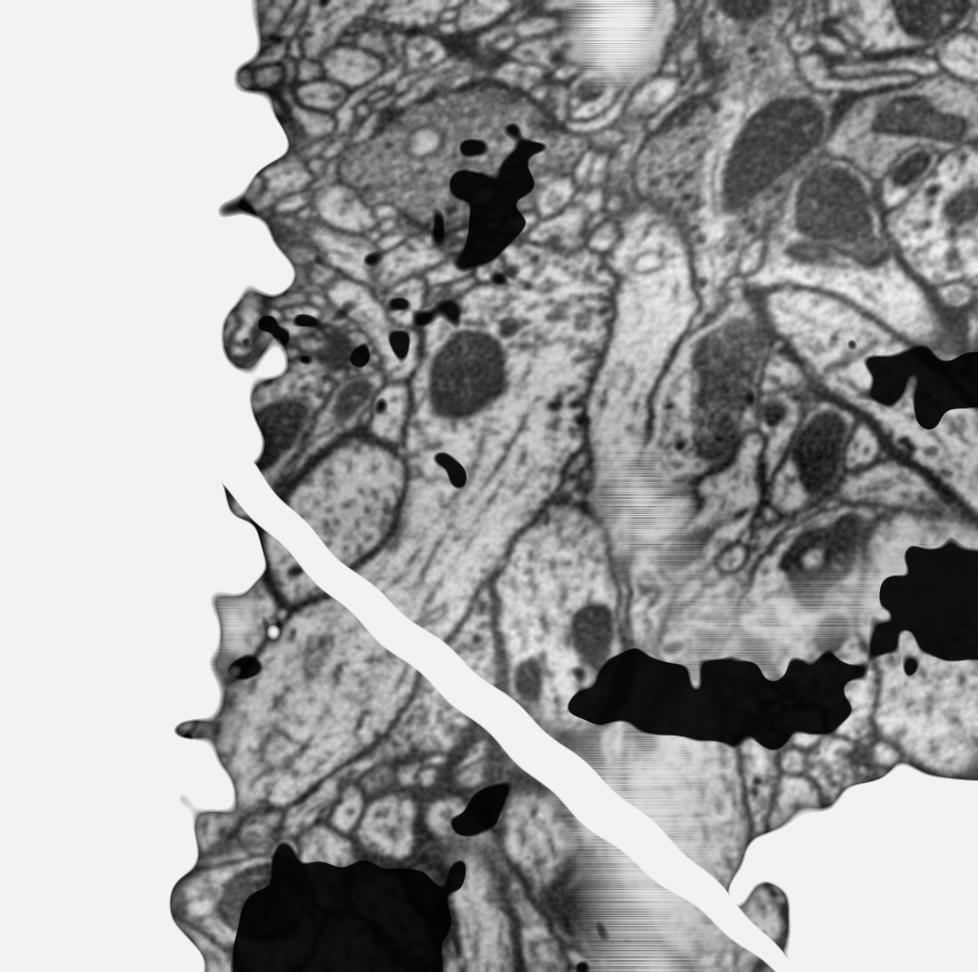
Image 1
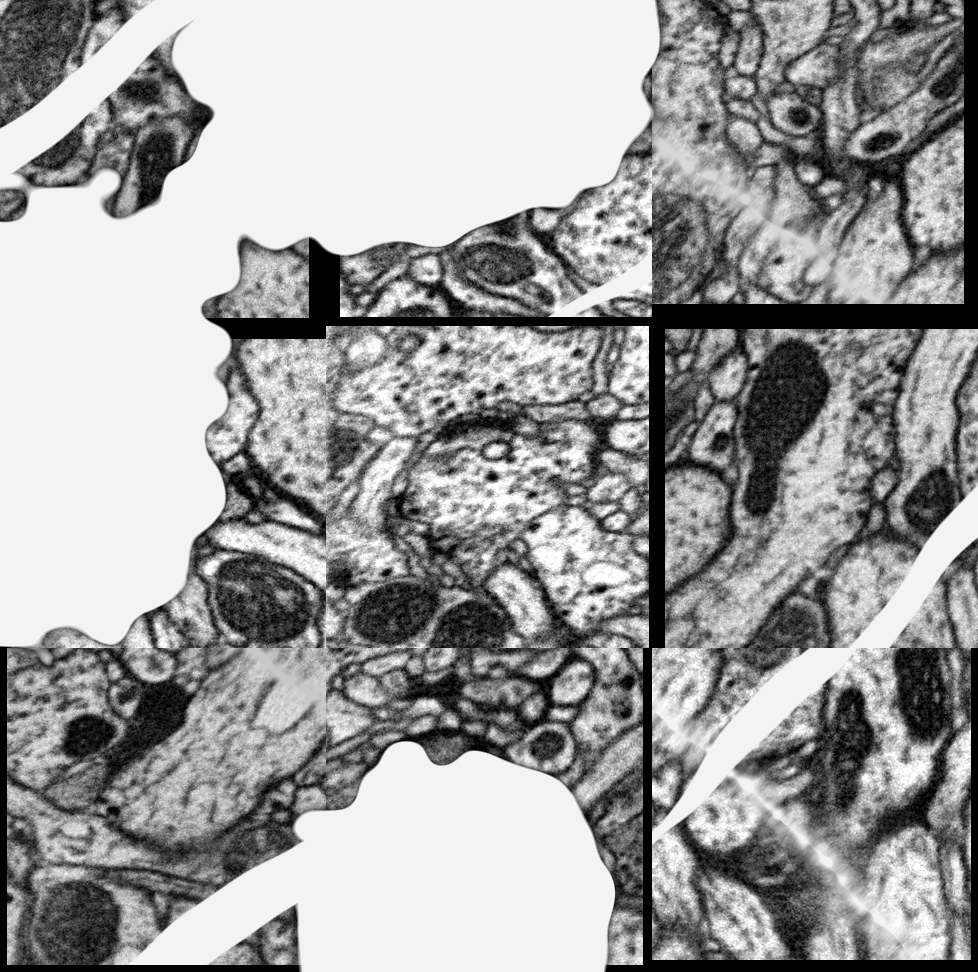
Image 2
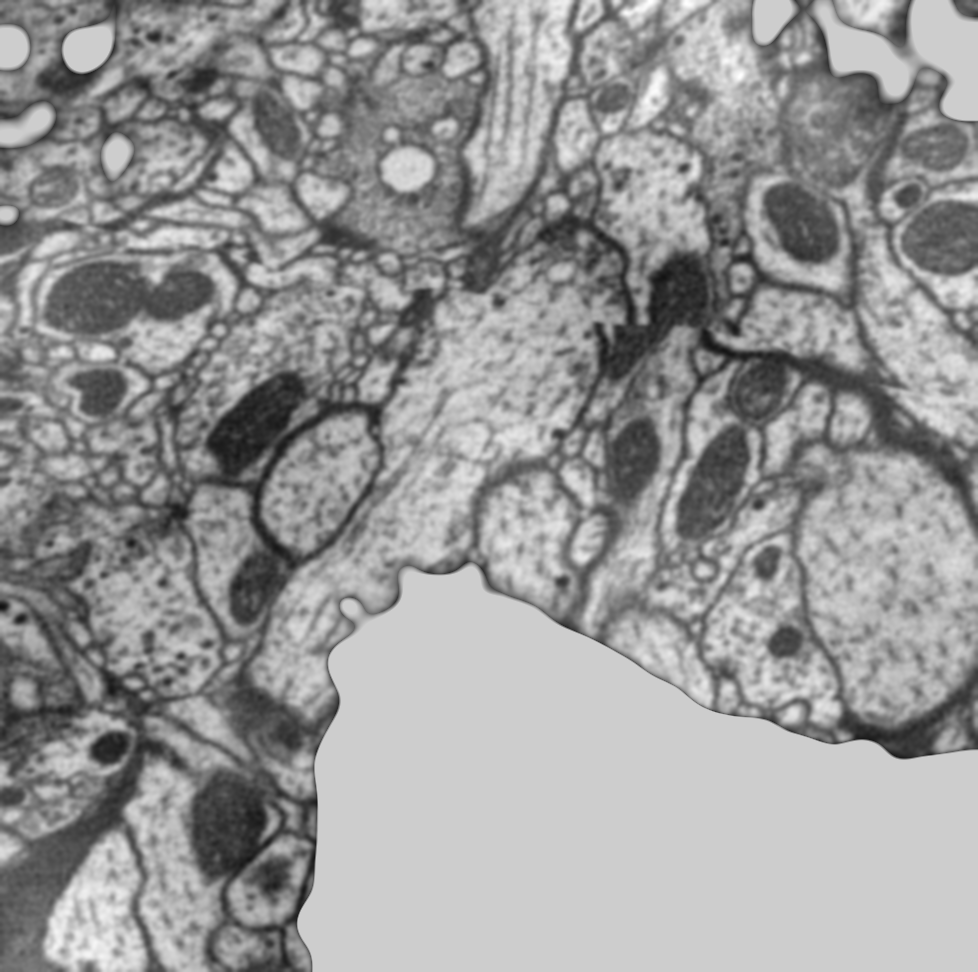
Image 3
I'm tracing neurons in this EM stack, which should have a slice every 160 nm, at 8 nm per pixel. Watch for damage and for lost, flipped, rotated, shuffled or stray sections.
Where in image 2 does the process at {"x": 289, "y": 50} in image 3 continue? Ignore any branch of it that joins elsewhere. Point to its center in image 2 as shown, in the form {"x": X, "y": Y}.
{"x": 344, "y": 720}

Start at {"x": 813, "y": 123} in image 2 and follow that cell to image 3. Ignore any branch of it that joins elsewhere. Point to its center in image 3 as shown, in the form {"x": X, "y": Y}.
{"x": 134, "y": 449}

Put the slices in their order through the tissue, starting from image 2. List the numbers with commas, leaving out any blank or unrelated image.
2, 1, 3

